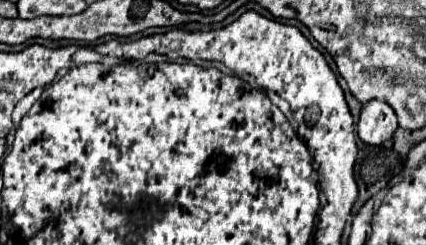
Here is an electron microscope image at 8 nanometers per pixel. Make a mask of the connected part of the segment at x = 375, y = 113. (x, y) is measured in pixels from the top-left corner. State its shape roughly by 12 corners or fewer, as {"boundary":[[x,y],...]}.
{"boundary":[[384,101],[362,105],[358,137],[380,145],[398,129],[394,109]]}

